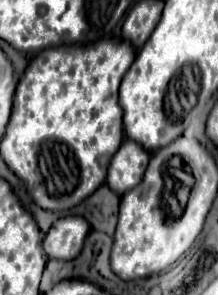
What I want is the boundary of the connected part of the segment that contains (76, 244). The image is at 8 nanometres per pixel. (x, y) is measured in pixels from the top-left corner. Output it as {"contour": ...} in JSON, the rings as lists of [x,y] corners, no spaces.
{"contour":[[[66,216],[54,222],[50,232],[44,236],[44,252],[48,258],[74,260],[90,232],[90,224],[82,216]]]}

